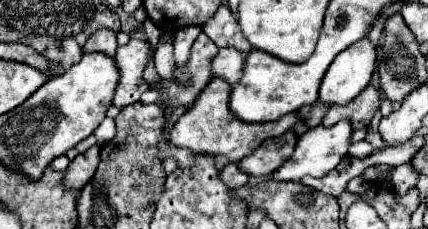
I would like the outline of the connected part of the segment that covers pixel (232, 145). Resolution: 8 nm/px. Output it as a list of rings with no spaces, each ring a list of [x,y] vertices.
[[[220,77],[212,79],[208,87],[202,91],[202,95],[198,97],[198,101],[194,103],[192,111],[184,113],[176,121],[170,133],[170,143],[176,147],[200,151],[200,153],[224,155],[228,157],[228,161],[238,163],[242,157],[250,155],[262,141],[280,137],[282,133],[292,129],[292,125],[298,121],[298,113],[288,113],[288,117],[282,117],[280,121],[274,121],[272,125],[244,125],[244,121],[236,121],[232,117],[232,111],[228,109],[230,93],[232,93],[232,85],[228,85],[228,81],[220,81]]]

